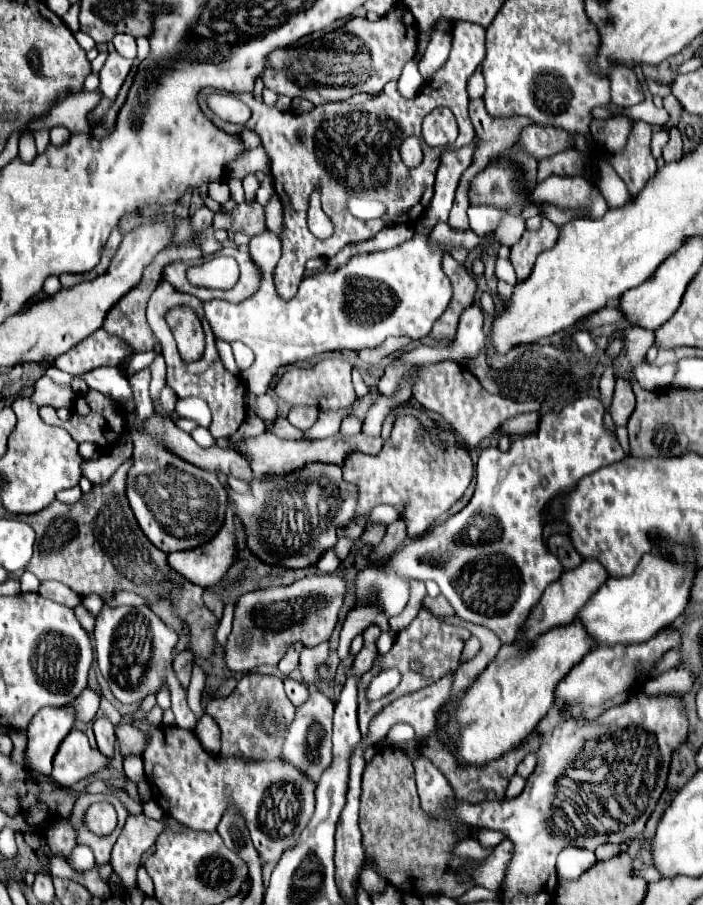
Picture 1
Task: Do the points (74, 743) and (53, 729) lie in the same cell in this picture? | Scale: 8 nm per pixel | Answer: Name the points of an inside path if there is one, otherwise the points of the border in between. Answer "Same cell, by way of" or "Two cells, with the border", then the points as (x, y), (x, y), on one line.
Two cells, with the border (50, 777), (52, 774), (53, 758), (61, 742), (76, 726)

